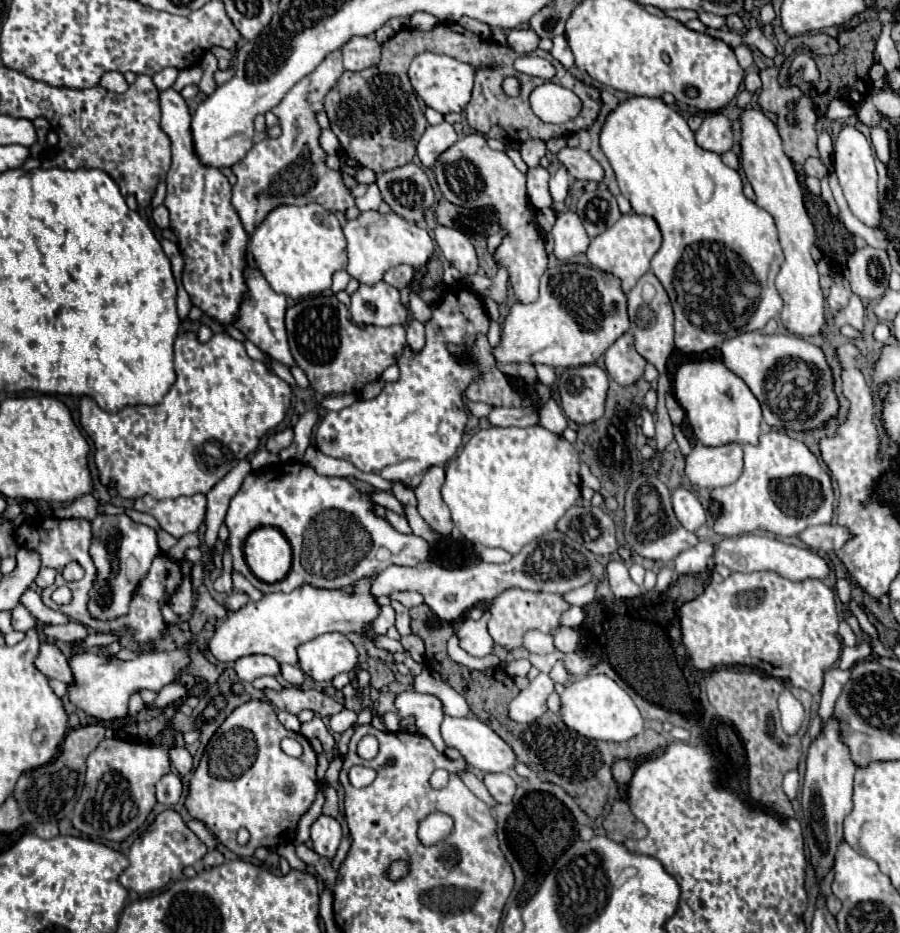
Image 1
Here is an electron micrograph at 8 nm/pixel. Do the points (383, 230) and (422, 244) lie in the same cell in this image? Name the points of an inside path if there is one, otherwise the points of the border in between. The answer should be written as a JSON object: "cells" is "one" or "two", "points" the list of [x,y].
{"cells":"one","points":[[403,235]]}

